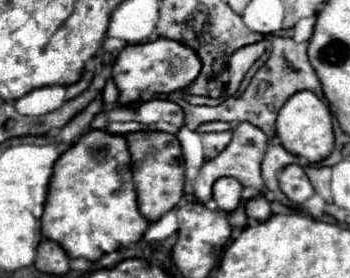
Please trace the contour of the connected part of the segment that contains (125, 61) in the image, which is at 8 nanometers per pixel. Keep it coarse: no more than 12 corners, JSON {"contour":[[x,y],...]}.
{"contour":[[175,40],[125,46],[113,64],[115,104],[169,94],[201,60]]}

